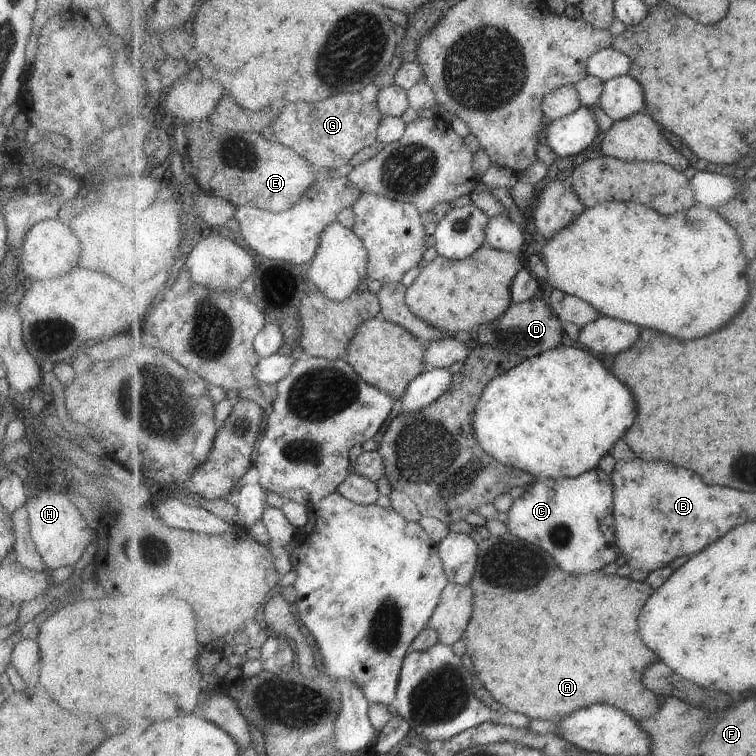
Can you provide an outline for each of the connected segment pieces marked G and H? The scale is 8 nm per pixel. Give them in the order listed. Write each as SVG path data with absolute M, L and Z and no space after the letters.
M376 83L355 93L337 93L321 103L295 102L287 104L270 126L274 139L293 148L319 171L349 165L359 150L378 140L378 129L384 118L379 107L380 89Z
M27 486L26 488L26 500L24 503L25 506L25 512L27 513L27 524L29 525L29 535L31 536L31 542L33 545L35 545L35 551L39 553L39 557L41 557L41 560L43 561L43 564L45 565L45 571L51 572L53 569L57 569L58 567L72 567L73 564L79 559L79 557L83 554L83 551L85 550L85 546L87 546L87 543L92 539L94 540L94 530L93 528L88 528L87 524L85 523L85 520L82 518L79 510L69 502L67 497L64 493L59 492L52 492L50 490L45 489L39 489L36 493L27 493Z

